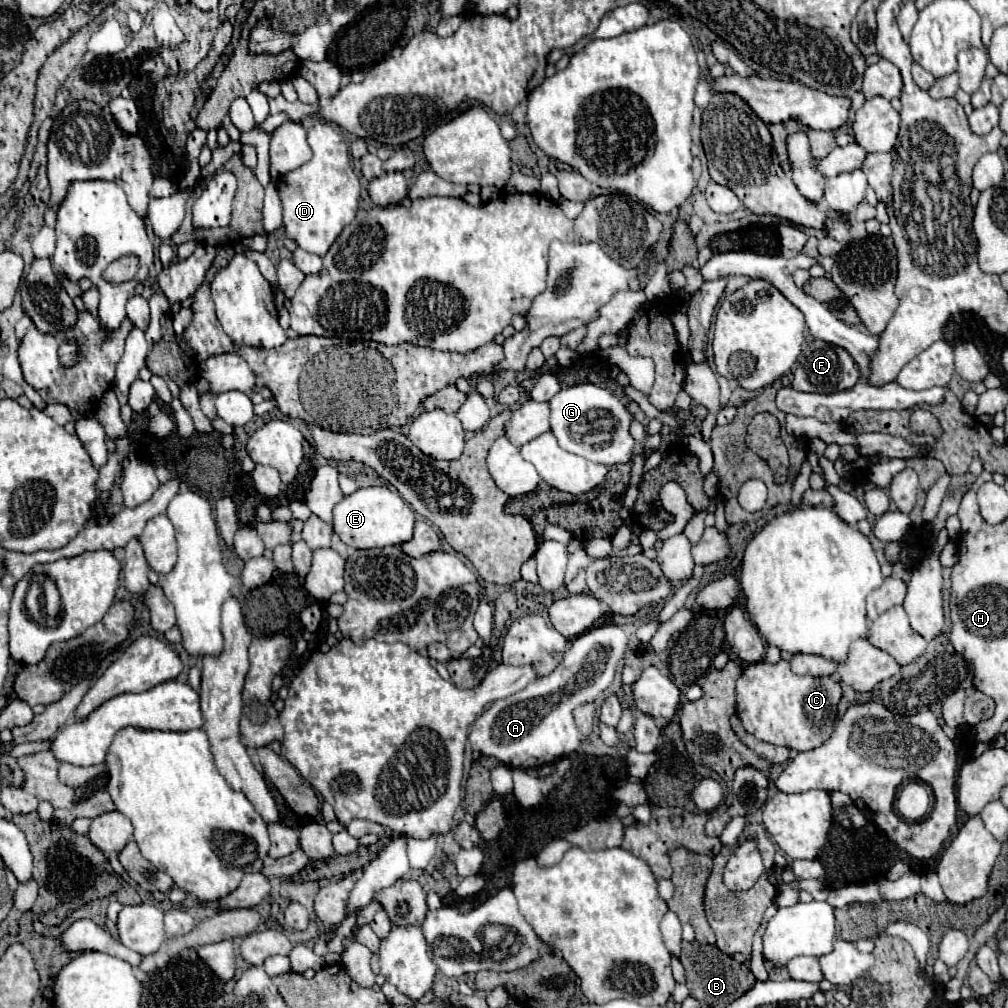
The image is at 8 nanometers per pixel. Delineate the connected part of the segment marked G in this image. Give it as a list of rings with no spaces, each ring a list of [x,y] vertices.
[[[587,382],[563,388],[549,400],[549,404],[551,404],[551,432],[565,450],[583,456],[595,464],[603,464],[607,468],[631,462],[637,448],[637,442],[629,432],[633,414],[615,394],[597,384]]]

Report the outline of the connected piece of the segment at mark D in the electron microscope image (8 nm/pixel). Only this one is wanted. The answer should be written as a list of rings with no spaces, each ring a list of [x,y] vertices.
[[[317,122],[309,128],[307,138],[313,148],[311,162],[283,174],[277,182],[277,192],[283,206],[283,228],[287,238],[297,242],[299,248],[323,256],[339,232],[353,222],[359,208],[357,198],[361,194],[361,184],[353,172],[349,148],[341,132],[331,124]]]

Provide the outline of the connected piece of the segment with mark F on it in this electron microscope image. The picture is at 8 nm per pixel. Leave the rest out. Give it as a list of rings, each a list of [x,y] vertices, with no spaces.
[[[813,340],[811,346],[807,344],[805,350],[801,352],[801,356],[799,356],[799,366],[795,370],[791,386],[799,392],[831,394],[835,390],[849,390],[859,380],[861,380],[861,372],[857,368],[857,364],[851,360],[847,350],[833,346],[833,344],[827,344],[827,342],[821,342],[821,340]]]

